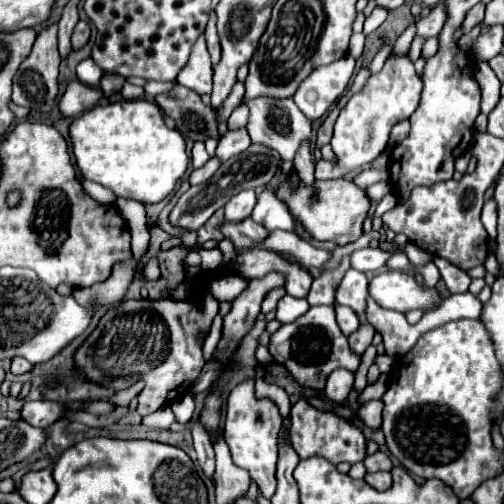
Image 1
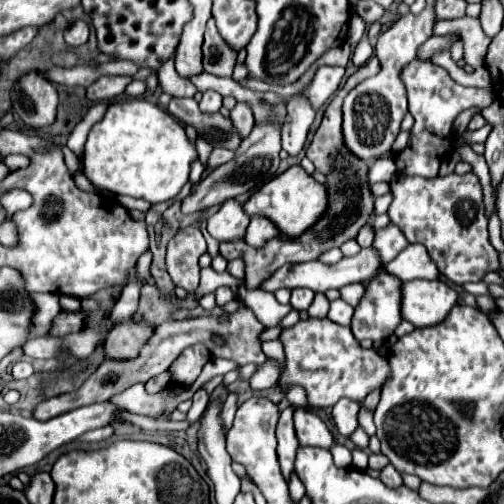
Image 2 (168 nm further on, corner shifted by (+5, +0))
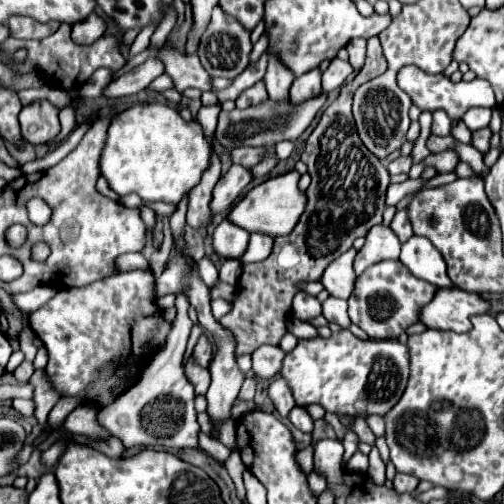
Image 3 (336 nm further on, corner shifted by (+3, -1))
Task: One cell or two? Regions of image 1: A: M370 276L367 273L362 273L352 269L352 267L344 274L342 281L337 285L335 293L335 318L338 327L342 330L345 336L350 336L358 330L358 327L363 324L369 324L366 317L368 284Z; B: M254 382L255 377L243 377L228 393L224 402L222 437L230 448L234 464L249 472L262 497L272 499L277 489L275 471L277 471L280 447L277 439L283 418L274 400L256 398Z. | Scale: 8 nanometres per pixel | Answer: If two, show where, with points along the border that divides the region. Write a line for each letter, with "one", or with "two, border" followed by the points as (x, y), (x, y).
A: two, border (335, 305), (340, 303), (351, 307), (361, 324)
B: one

